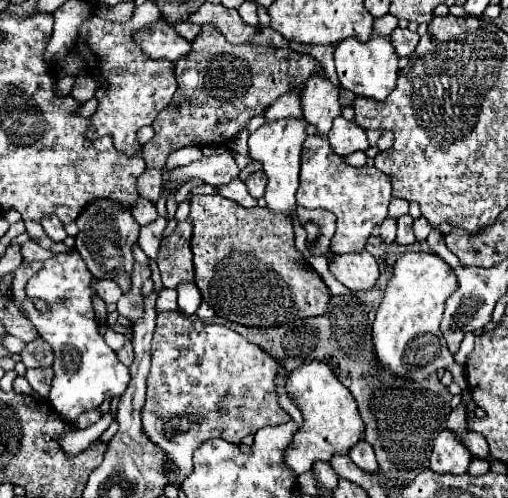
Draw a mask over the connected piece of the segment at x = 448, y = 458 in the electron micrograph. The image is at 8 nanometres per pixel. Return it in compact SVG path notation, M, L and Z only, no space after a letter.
M443 430L435 442L431 452L431 468L435 472L449 472L449 474L465 474L469 464L473 460L473 454L461 440L457 440L453 430Z

